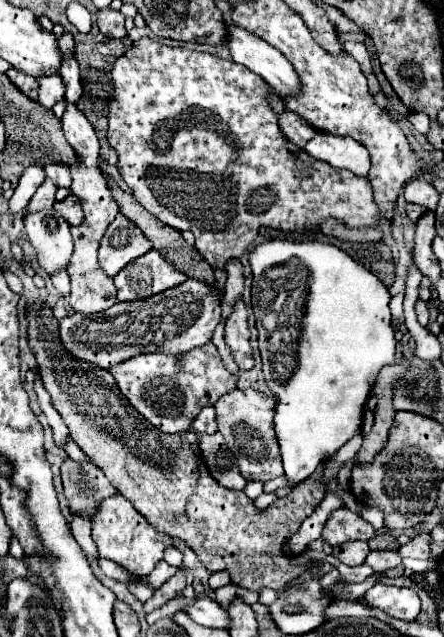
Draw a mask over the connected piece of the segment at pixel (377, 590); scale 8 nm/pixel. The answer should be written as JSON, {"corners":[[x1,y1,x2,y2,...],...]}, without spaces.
{"corners":[[375,583,365,595,363,601,385,611,391,617,403,621,415,621,421,611,421,601,413,589,405,587,389,587,383,583]]}

